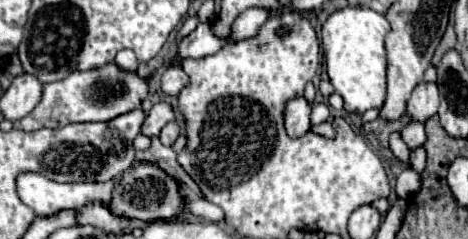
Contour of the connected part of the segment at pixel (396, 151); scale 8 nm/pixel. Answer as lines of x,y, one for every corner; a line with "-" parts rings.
393,133
393,135
391,135
389,145
391,145
393,155
395,155
405,167
409,167
409,147
405,147
405,143
403,143
403,139
401,139
399,133

